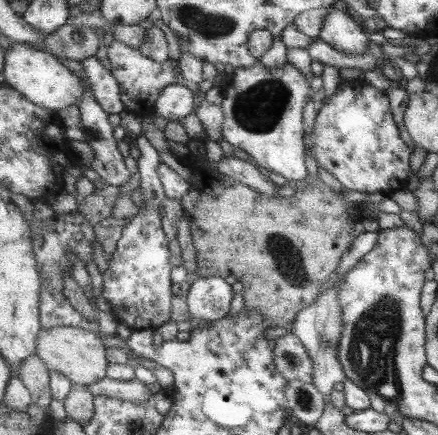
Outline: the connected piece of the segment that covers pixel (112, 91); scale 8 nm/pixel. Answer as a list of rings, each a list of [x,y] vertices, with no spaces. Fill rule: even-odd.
[[[92,57],[86,59],[83,63],[86,78],[92,84],[94,96],[102,109],[107,114],[121,114],[126,109],[126,104],[122,101],[121,89],[116,76],[110,69],[106,69],[100,59]]]

